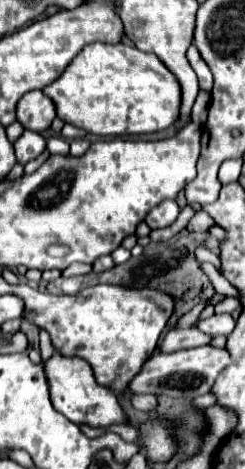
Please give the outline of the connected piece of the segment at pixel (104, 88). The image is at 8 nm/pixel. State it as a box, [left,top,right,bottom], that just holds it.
[44,43,182,135]

